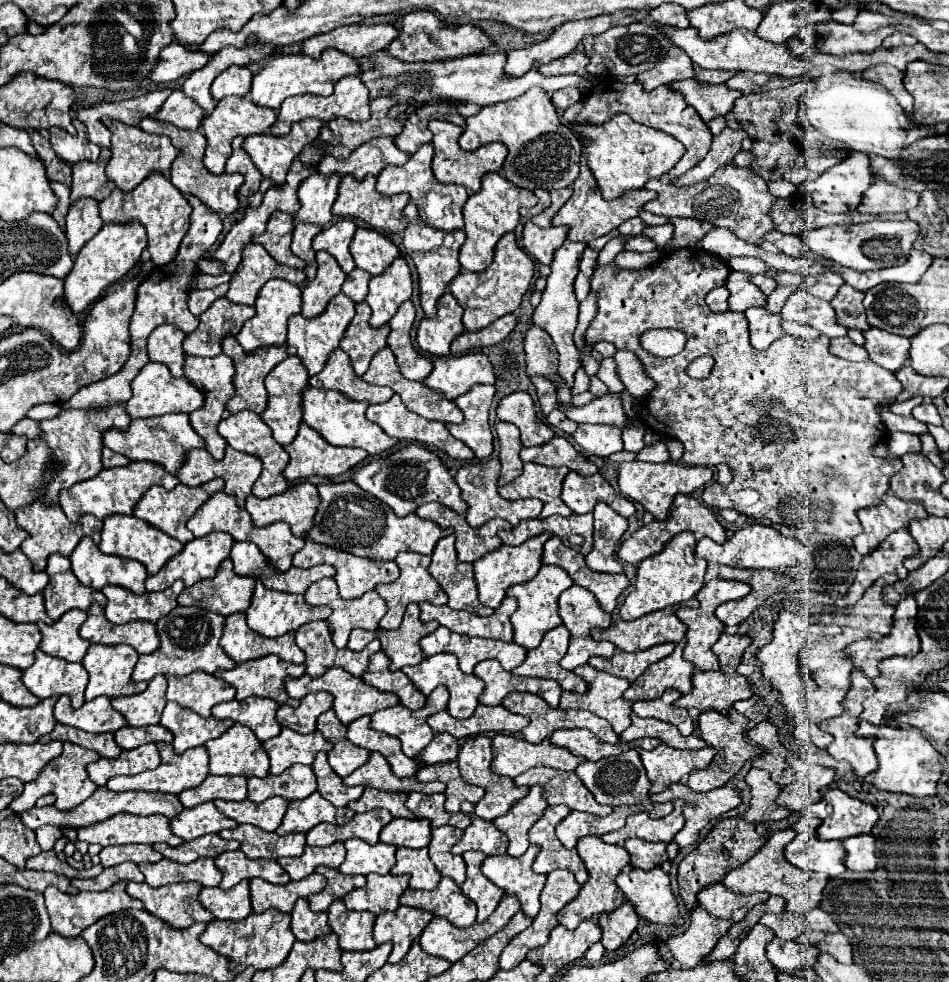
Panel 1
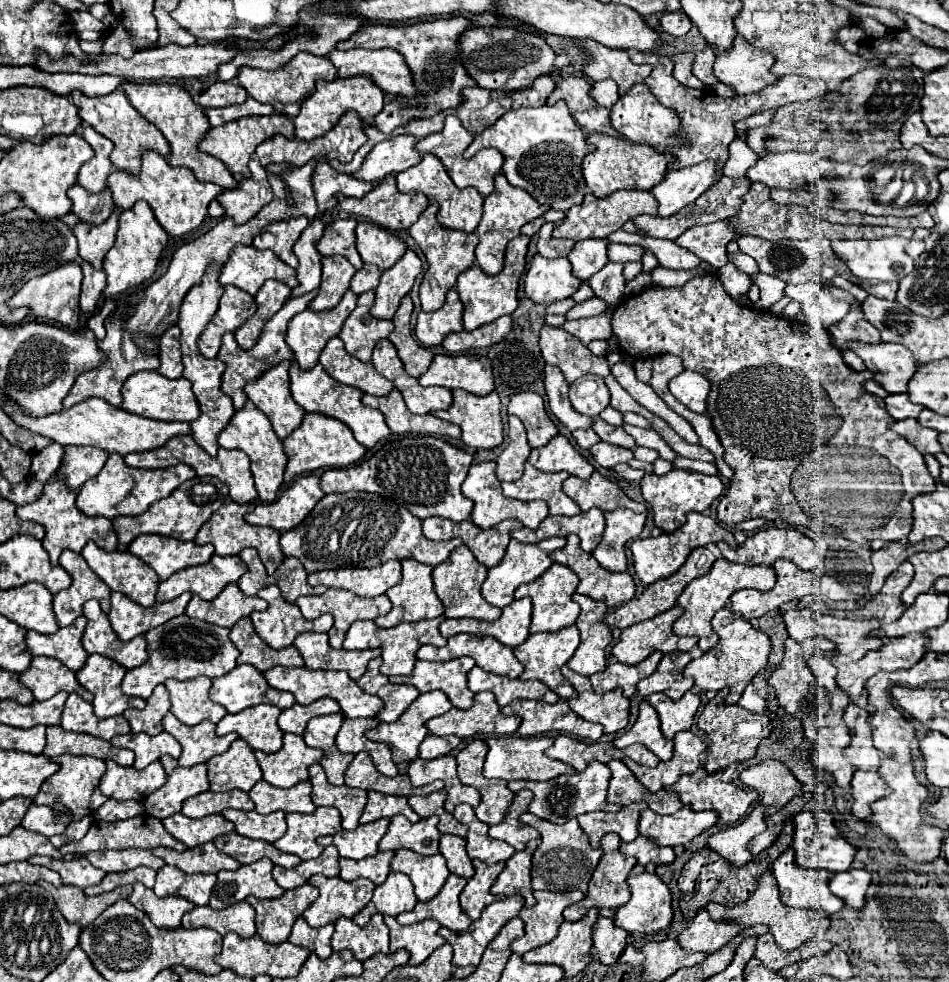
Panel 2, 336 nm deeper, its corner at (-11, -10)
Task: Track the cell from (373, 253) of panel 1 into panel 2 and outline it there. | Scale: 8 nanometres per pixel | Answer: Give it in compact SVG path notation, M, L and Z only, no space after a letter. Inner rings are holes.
M361 222L357 226L357 252L365 264L375 264L379 270L387 270L405 250L405 242L401 242L389 230L369 222Z

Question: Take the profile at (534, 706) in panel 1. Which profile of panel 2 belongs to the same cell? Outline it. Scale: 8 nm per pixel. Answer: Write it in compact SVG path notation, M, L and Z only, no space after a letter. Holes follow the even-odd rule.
M515 700L507 704L501 712L517 714L523 718L517 730L519 736L533 738L549 732L565 732L593 742L603 736L603 726L579 718L575 712L571 712L565 700L559 700L557 704L547 704L541 700Z

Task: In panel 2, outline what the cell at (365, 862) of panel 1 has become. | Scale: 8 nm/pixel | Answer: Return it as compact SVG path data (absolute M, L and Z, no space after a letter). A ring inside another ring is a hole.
M379 852L377 856L371 858L363 858L363 860L347 860L341 858L339 866L341 866L341 878L351 882L357 878L367 878L373 884L383 884L391 872L391 860L393 860L393 852Z

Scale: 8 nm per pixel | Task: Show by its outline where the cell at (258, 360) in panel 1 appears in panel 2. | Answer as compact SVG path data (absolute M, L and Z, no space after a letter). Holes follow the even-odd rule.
M311 290L311 292L307 292L307 294L303 294L303 296L297 296L297 298L289 298L289 300L285 302L285 306L265 324L265 328L263 328L263 332L261 332L261 336L259 336L259 342L257 342L251 350L239 348L239 344L237 344L237 340L235 340L235 336L233 336L231 332L223 336L223 344L221 344L221 350L219 350L219 356L217 356L219 360L223 360L223 362L227 364L227 370L225 370L223 378L221 378L221 390L223 390L227 396L231 396L235 410L241 410L241 408L245 406L245 402L247 402L247 396L245 396L245 392L243 392L243 386L245 386L245 384L249 384L249 382L253 382L255 378L263 376L263 372L267 372L269 368L277 366L279 362L289 360L289 358L295 358L293 350L291 350L291 348L287 346L287 342L285 342L287 322L289 322L295 314L307 310L309 302L311 302L315 296L317 296L317 290Z

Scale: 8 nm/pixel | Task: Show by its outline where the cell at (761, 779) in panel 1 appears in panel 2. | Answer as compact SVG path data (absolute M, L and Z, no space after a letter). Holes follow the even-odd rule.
M759 804L751 810L751 814L743 822L739 822L735 826L729 826L729 828L709 836L707 846L711 850L715 850L717 854L721 854L731 864L743 866L753 858L753 854L749 852L749 842L757 834L761 834L765 828L767 828L767 824L765 824L765 806Z

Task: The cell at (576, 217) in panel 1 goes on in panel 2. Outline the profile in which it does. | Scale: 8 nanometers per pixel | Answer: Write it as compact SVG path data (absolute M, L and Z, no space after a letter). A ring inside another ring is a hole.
M619 190L607 198L595 198L593 194L587 194L583 204L573 206L567 210L567 216L563 224L559 224L553 230L555 238L571 238L571 240L585 240L585 238L607 238L611 232L619 230L627 220L633 220L639 214L657 216L657 202L651 192L641 190Z

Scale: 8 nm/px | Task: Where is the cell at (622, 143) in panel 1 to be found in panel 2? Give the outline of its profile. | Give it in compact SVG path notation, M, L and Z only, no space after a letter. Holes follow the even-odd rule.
M595 132L595 134L589 134L587 142L593 144L593 150L583 160L583 176L589 190L597 198L607 198L613 192L623 188L651 190L661 182L661 178L665 178L667 164L671 162L671 154L659 152L651 146L627 142L625 138L613 138L613 136Z

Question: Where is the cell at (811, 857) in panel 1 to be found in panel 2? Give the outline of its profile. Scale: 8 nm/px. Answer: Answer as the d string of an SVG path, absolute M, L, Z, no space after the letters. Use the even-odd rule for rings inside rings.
M787 848L771 868L783 904L795 908L823 908L829 914L839 912L845 906L841 898L831 894L829 884L819 880L817 870L797 866L793 848Z

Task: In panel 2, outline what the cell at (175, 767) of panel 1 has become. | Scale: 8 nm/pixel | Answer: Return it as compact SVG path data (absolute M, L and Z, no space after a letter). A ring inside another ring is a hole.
M163 756L159 762L167 772L167 782L145 800L145 806L151 816L163 820L179 812L187 798L209 790L209 780L205 764L181 768L171 756Z

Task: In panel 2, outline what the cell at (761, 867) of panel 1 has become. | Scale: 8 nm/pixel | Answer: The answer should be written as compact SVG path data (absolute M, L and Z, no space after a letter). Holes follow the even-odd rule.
M765 870L759 880L757 880L757 890L743 902L737 906L723 906L723 904L709 904L707 912L713 920L723 920L723 922L737 922L743 924L745 928L755 926L755 924L767 924L771 934L775 936L775 942L783 948L783 950L795 950L797 946L801 946L805 940L809 940L811 936L815 936L815 932L827 930L831 924L831 918L825 910L811 910L811 908L789 908L781 902L781 894L777 890L777 882L771 874L771 870Z

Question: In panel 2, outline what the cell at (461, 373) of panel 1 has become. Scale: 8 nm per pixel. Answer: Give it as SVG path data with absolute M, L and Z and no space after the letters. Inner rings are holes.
M437 354L419 382L423 386L443 386L447 390L461 388L477 396L485 396L495 388L491 362L487 362L483 356L469 354Z

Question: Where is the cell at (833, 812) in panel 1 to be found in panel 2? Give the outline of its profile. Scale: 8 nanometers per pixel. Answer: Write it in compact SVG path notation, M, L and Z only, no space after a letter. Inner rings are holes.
M821 810L821 812L799 812L795 818L795 838L793 838L793 850L795 850L795 858L797 864L803 868L825 868L831 874L837 872L845 872L851 868L853 858L855 858L855 846L851 846L837 830L835 822L833 822L833 814Z

